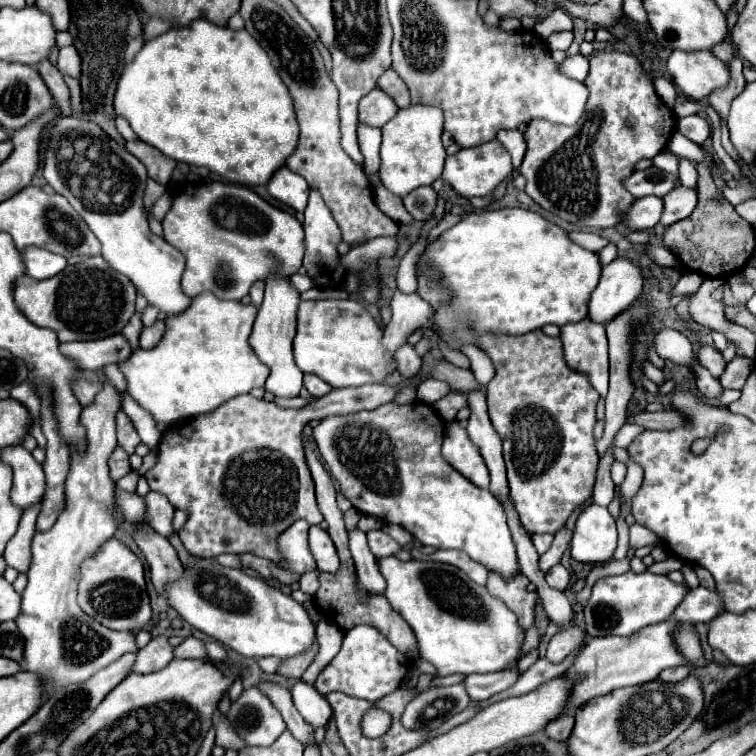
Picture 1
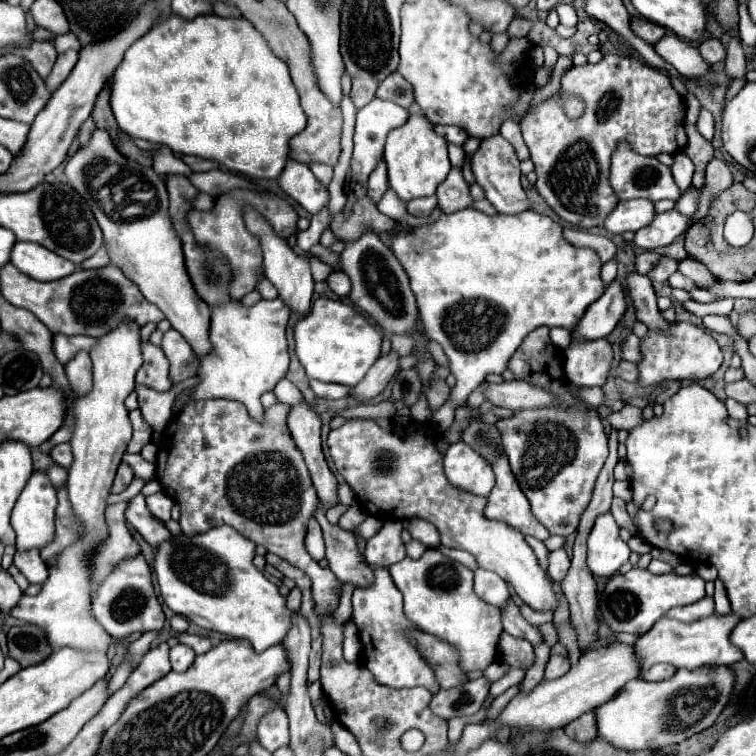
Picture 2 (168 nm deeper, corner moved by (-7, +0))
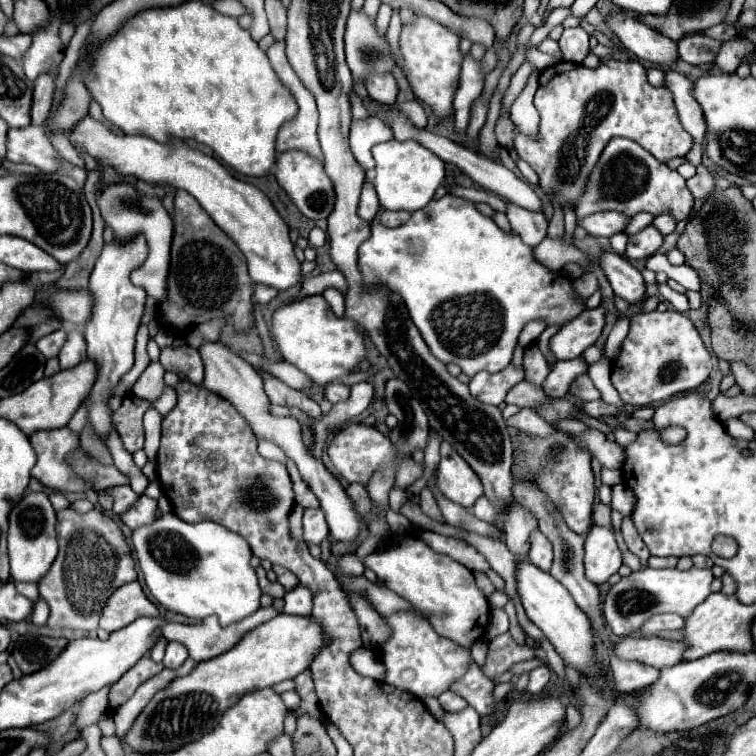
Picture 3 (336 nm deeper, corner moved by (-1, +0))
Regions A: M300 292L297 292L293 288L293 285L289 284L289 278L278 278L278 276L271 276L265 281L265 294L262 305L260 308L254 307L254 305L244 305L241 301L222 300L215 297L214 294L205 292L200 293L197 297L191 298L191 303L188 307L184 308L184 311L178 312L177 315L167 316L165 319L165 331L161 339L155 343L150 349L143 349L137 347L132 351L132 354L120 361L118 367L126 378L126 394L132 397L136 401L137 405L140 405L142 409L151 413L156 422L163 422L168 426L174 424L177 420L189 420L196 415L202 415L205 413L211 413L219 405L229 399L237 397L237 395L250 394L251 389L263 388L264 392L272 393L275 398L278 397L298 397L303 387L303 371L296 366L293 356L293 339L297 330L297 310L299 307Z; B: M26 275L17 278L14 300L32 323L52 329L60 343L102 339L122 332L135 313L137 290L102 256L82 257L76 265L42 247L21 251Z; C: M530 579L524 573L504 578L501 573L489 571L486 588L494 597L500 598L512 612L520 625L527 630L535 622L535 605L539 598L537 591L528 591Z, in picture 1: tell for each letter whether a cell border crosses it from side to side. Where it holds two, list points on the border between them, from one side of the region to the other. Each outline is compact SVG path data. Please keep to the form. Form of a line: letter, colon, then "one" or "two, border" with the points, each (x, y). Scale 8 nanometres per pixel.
A: two, border (258, 308), (247, 343), (255, 356), (268, 369), (268, 375), (263, 387)
B: two, border (67, 263), (54, 276), (48, 278), (37, 279), (26, 275)
C: one

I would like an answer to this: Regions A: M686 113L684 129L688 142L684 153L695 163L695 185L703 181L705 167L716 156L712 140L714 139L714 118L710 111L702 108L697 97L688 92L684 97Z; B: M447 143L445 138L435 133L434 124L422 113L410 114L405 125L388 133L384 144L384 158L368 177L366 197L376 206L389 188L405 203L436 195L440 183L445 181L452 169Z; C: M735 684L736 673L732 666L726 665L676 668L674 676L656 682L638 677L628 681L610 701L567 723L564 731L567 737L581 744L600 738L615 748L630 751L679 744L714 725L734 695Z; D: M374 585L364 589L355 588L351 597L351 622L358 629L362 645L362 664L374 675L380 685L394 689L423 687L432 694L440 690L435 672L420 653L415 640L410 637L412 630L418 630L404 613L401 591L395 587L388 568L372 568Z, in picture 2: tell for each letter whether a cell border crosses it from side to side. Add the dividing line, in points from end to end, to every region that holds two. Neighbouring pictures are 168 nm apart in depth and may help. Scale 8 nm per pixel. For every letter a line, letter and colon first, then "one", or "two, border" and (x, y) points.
A: two, border (701, 107), (698, 111), (695, 125), (698, 132), (711, 142)
B: two, border (383, 159), (386, 166), (387, 185), (389, 187)
C: two, border (595, 709), (595, 725), (598, 737)
D: one

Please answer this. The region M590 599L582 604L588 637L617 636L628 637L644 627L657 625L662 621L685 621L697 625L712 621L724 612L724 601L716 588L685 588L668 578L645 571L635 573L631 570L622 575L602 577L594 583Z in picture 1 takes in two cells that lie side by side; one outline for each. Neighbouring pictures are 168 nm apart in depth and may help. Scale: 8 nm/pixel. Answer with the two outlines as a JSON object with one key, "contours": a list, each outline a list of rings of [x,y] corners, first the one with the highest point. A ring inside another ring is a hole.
{"contours":[[[[631,570],[622,575],[602,577],[594,583],[590,599],[582,604],[588,637],[617,636],[628,637],[644,627],[672,620],[676,607],[682,602],[688,588],[668,578],[645,571],[635,573]]],[[[688,588],[682,602],[676,607],[672,620],[697,625],[712,621],[724,612],[724,601],[716,588]]]]}

